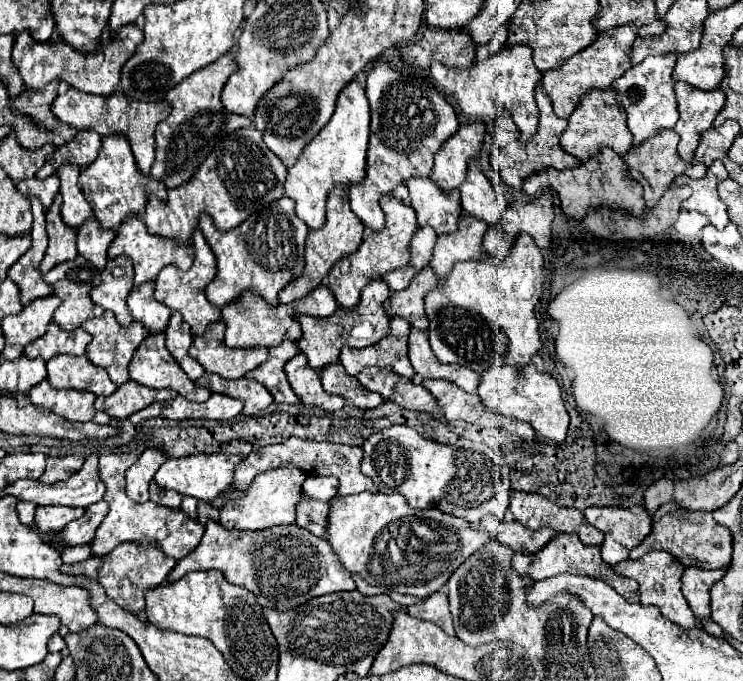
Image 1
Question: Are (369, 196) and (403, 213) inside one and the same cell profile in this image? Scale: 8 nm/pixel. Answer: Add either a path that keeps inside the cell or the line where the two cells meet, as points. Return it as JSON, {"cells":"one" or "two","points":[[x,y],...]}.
{"cells":"two","points":[[367,231],[379,231],[382,230],[382,227],[385,227],[385,213],[381,210],[380,199],[385,194],[392,194]]}

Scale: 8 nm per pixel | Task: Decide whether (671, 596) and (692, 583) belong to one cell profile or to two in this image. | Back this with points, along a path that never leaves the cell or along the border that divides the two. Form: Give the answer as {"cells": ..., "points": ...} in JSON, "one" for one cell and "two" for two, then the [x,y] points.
{"cells":"two","points":[[685,567],[682,577],[682,593],[689,603],[691,610],[696,614],[696,619],[699,620]]}

